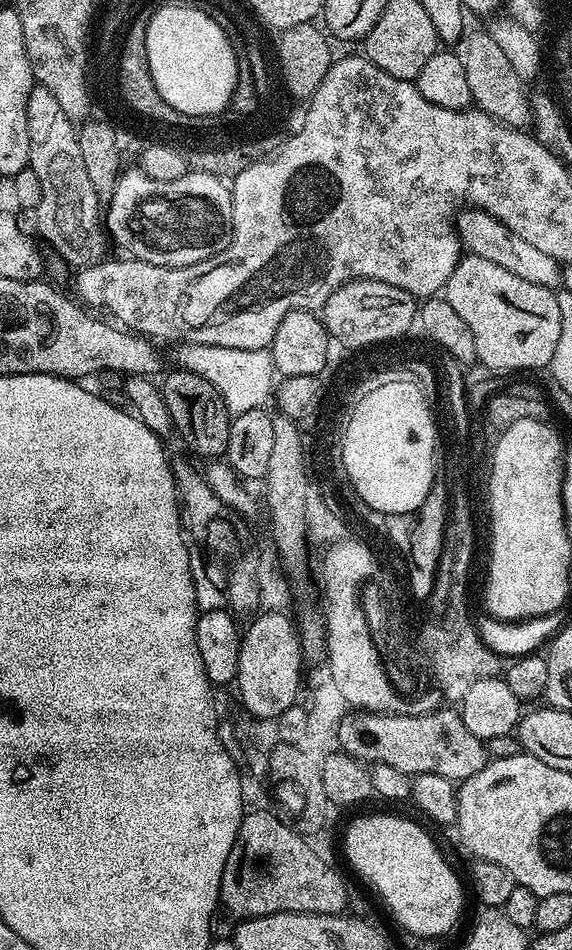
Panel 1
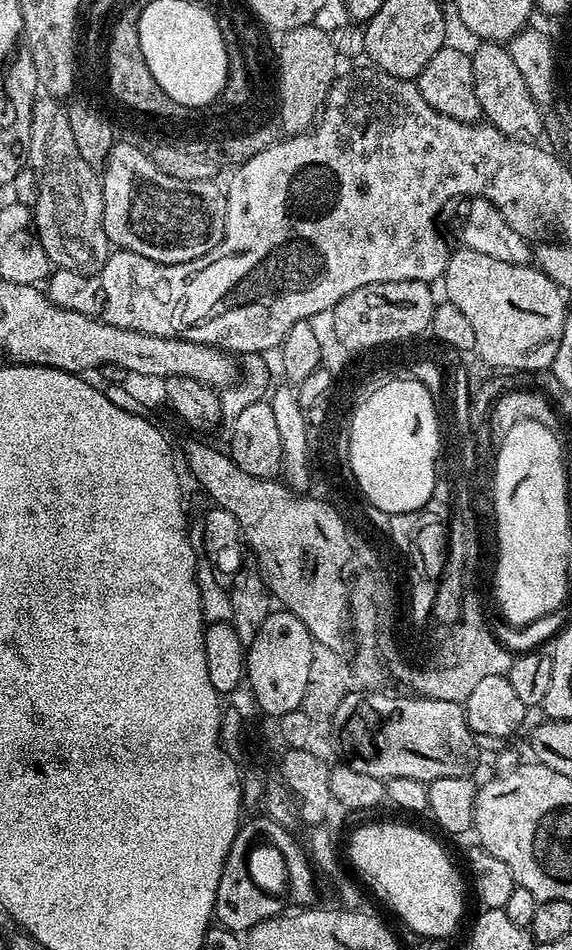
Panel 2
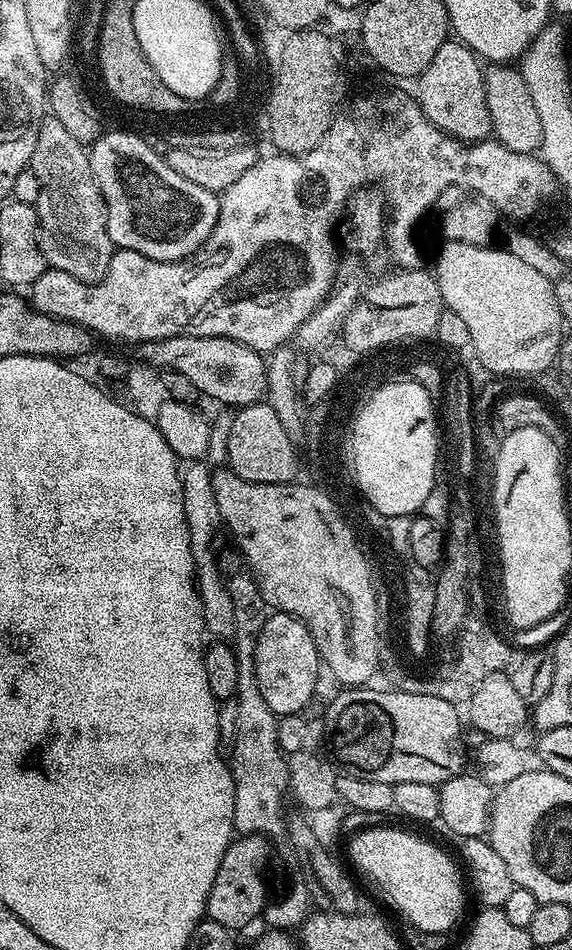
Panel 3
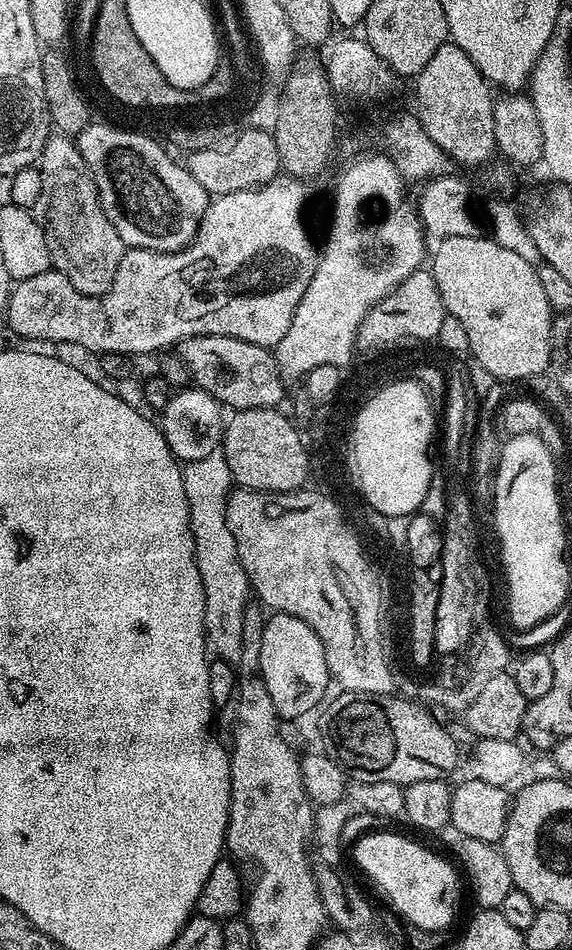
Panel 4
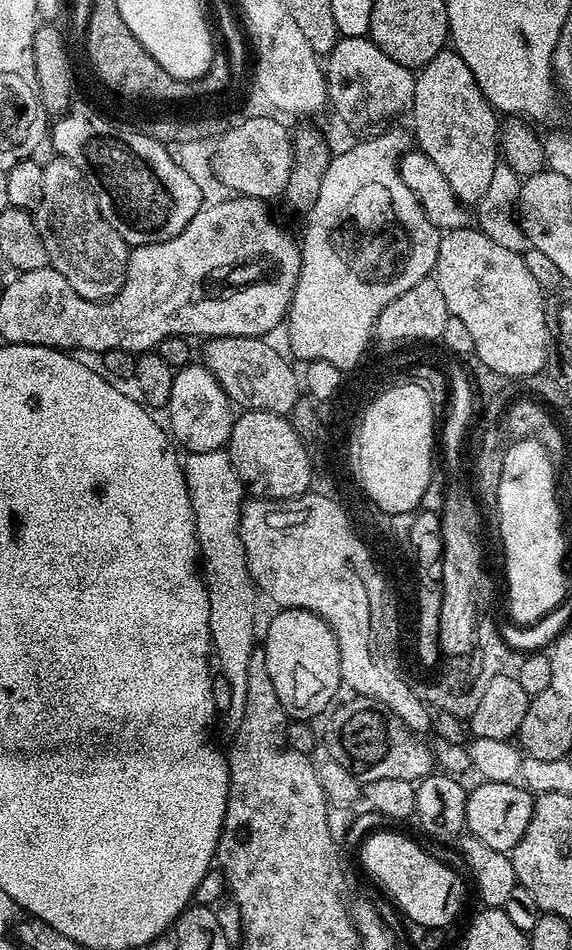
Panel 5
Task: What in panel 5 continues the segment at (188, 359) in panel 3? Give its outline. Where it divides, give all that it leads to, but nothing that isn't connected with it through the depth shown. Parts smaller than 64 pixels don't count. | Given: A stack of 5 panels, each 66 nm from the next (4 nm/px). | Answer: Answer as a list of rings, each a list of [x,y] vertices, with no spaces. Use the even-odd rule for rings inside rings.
[[[213,336],[203,341],[202,363],[214,374],[218,386],[222,386],[233,405],[244,410],[288,414],[300,392],[302,396],[302,380],[292,369],[293,361],[271,348],[268,342],[259,336]]]

